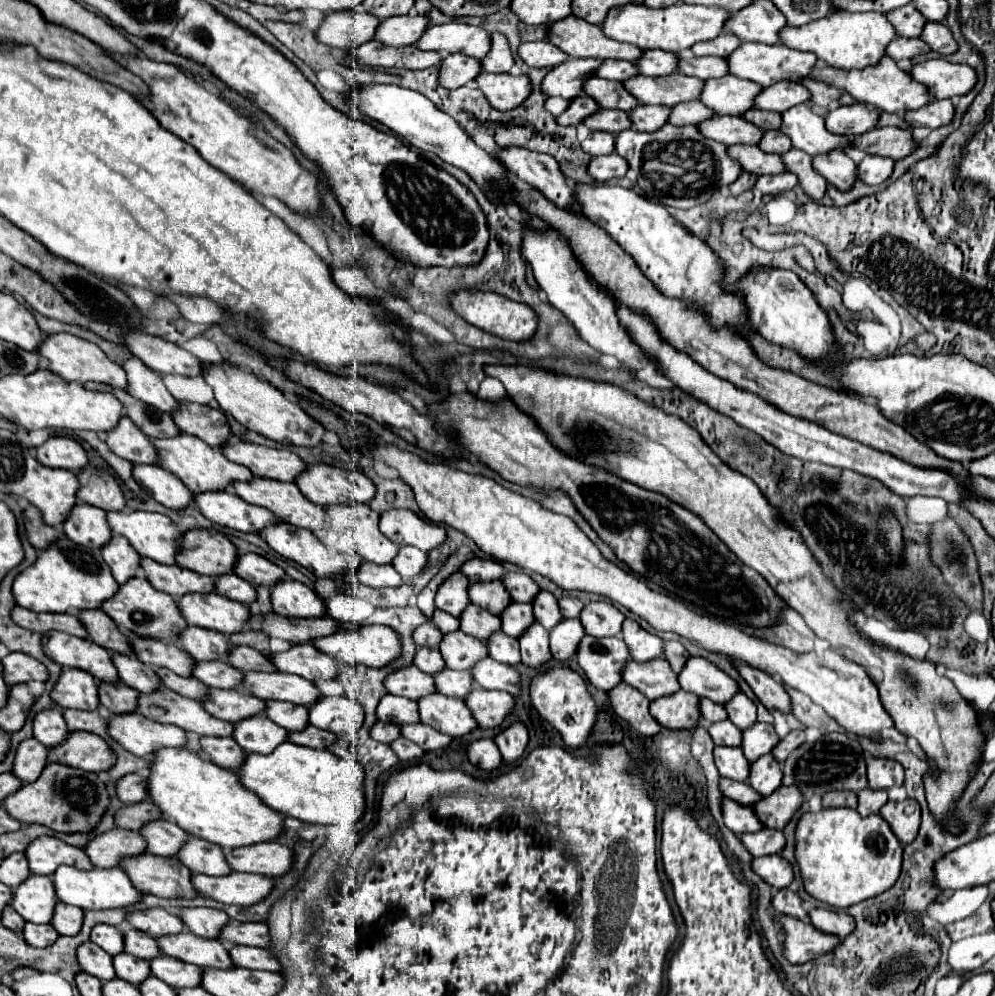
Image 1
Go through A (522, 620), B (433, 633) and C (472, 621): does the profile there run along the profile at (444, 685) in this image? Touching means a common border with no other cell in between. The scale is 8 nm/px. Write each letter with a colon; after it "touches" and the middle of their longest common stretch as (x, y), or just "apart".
A: apart
B: apart
C: apart

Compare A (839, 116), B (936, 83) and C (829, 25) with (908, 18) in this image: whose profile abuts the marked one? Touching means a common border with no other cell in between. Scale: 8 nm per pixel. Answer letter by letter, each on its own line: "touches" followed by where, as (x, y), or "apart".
A: apart
B: apart
C: touches (891, 24)

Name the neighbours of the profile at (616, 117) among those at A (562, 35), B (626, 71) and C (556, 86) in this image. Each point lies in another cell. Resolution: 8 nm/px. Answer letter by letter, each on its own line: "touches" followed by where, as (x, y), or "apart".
A: apart
B: apart
C: apart

